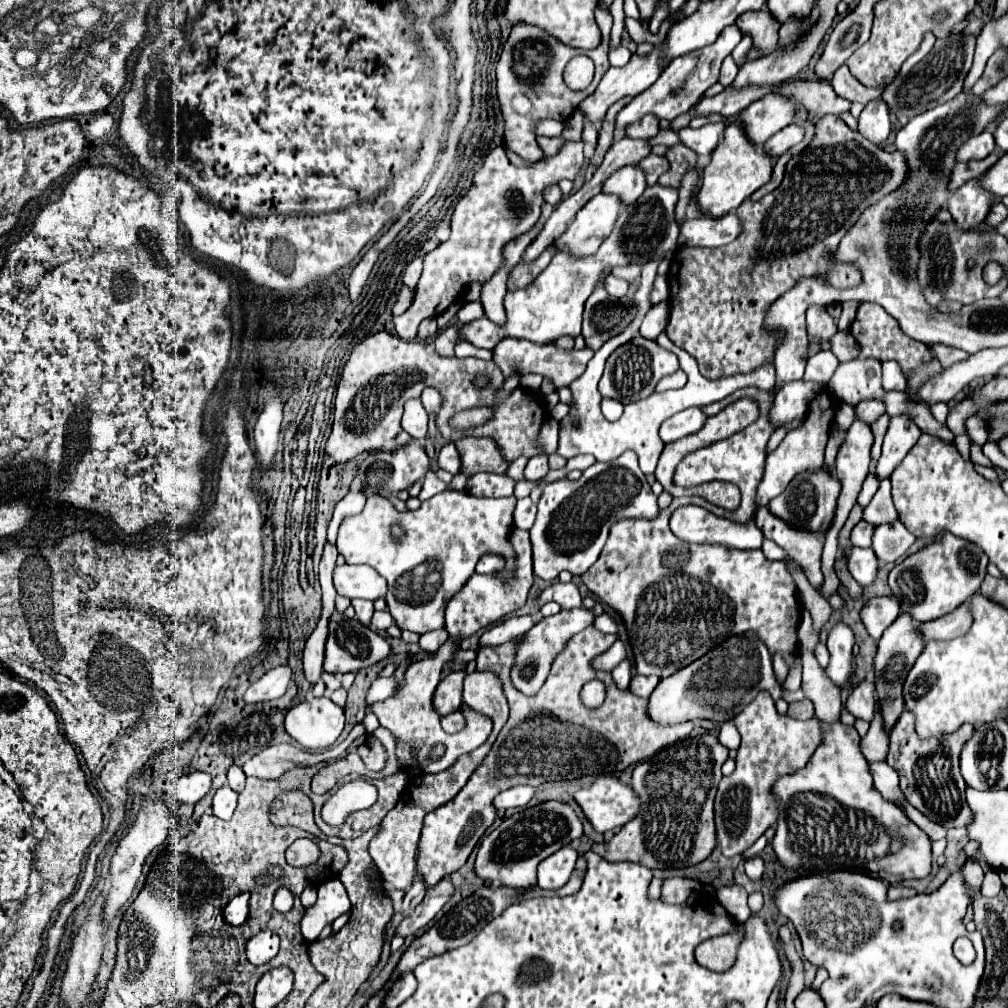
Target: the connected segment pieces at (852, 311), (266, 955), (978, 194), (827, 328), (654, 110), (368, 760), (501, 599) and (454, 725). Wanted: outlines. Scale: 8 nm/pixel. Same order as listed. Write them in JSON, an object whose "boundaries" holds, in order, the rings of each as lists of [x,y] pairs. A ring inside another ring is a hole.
{"boundaries":[[[[849,301],[842,303],[842,313],[838,322],[838,330],[847,330],[855,320],[856,311],[859,303],[857,301]]],[[[271,930],[259,932],[247,942],[247,958],[255,966],[267,964],[277,952],[279,952],[279,936],[273,934]]],[[[969,180],[963,188],[955,190],[947,202],[947,208],[955,218],[955,226],[961,230],[971,230],[983,224],[991,202],[993,196],[979,186],[979,180]]],[[[811,306],[807,310],[807,330],[811,338],[827,342],[827,338],[831,338],[831,334],[837,332],[837,324],[823,306]]],[[[735,24],[723,28],[723,32],[719,34],[717,42],[711,44],[711,46],[705,46],[701,50],[693,50],[689,54],[683,54],[679,58],[675,58],[669,68],[659,76],[659,80],[649,88],[645,90],[643,94],[635,96],[631,100],[631,104],[627,104],[619,114],[617,114],[617,126],[619,130],[625,134],[627,126],[631,126],[633,122],[637,122],[639,118],[647,116],[647,114],[655,114],[655,116],[661,116],[667,118],[667,120],[673,120],[675,116],[687,112],[701,96],[707,88],[711,88],[717,80],[719,80],[719,68],[721,68],[721,62],[733,52],[733,48],[741,42],[741,32]]],[[[365,736],[363,742],[355,748],[355,752],[363,758],[363,764],[367,768],[377,768],[377,770],[383,770],[385,762],[387,762],[387,756],[385,756],[385,750],[381,746],[381,742],[373,736]]],[[[515,528],[513,534],[511,534],[511,544],[517,552],[517,576],[515,576],[515,580],[511,584],[505,584],[493,574],[487,574],[487,576],[485,574],[473,574],[469,578],[469,582],[461,588],[461,592],[457,592],[451,598],[451,602],[447,604],[447,610],[445,610],[447,626],[445,628],[449,632],[449,638],[465,640],[465,638],[473,636],[475,632],[479,632],[481,628],[487,628],[487,626],[495,624],[499,618],[519,610],[525,604],[529,588],[533,584],[533,562],[531,562],[529,532]]],[[[457,710],[455,714],[449,714],[449,716],[441,718],[441,726],[443,726],[443,730],[447,730],[451,734],[463,730],[465,728],[465,716],[463,716],[463,712]]]]}

